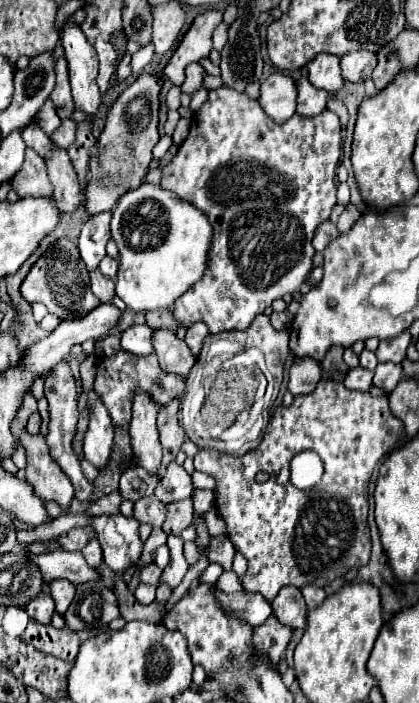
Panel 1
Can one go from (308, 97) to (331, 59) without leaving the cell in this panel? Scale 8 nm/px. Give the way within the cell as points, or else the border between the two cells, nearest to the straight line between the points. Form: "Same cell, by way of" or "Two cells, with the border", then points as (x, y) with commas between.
Two cells, with the border (305, 74), (309, 77), (311, 84), (314, 84), (314, 87), (325, 89), (328, 93), (330, 93), (331, 96)

